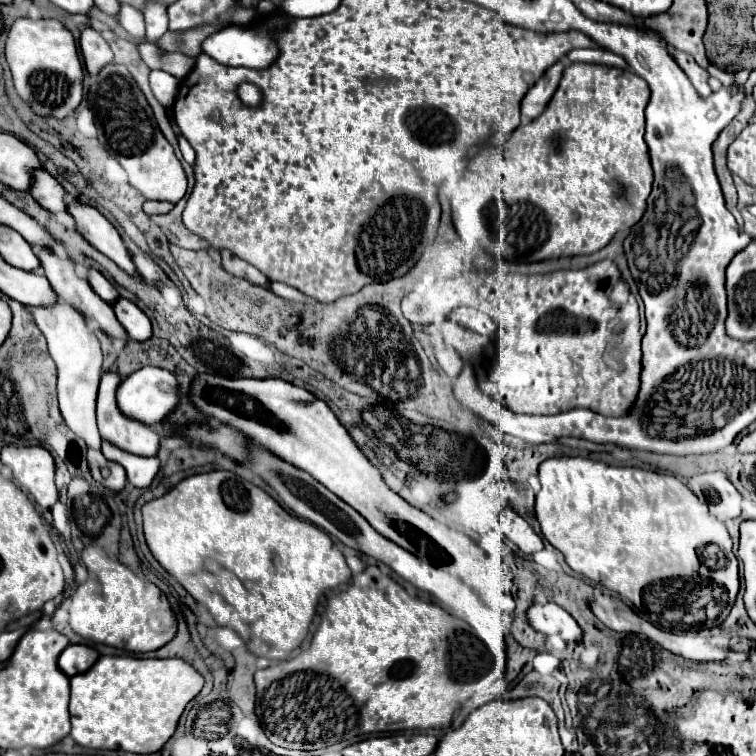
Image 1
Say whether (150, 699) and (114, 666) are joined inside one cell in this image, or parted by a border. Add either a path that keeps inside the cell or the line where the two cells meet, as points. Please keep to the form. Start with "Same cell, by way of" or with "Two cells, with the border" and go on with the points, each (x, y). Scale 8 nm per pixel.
Same cell, by way of (142, 670)

